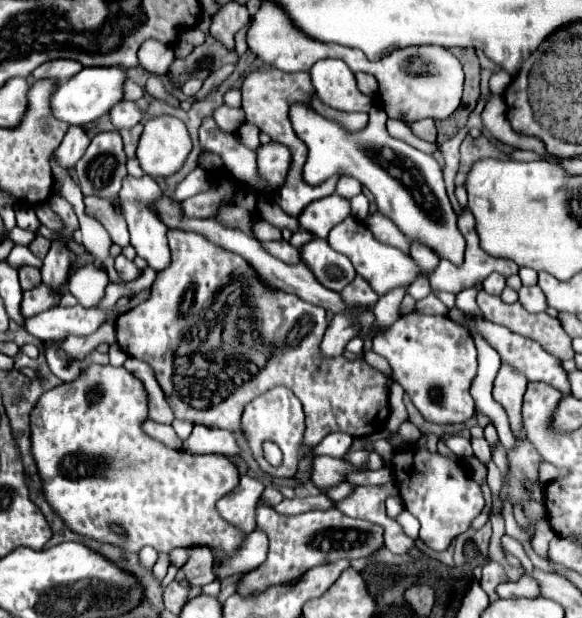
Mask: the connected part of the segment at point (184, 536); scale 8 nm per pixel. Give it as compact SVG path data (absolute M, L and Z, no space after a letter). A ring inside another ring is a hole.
M93 363L75 381L47 391L33 409L31 433L45 499L77 535L119 545L125 551L141 551L145 545L167 553L177 547L209 547L213 561L231 557L241 549L247 533L225 521L215 503L237 487L239 475L235 475L235 467L221 455L185 455L185 451L169 449L149 437L143 431L147 409L149 399L143 383L125 367ZM111 525L119 525L125 537L115 537Z

